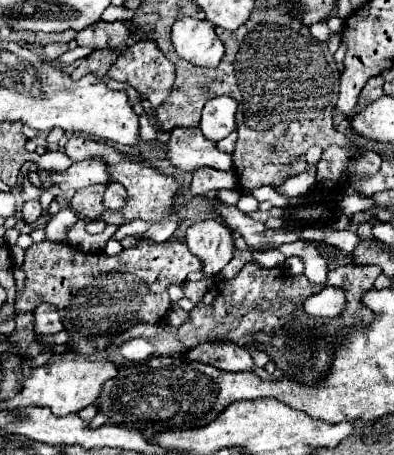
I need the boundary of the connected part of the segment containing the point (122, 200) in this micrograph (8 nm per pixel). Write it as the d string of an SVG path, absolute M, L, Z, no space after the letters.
M109 185L103 197L103 205L109 211L121 211L127 205L127 191L123 185Z

